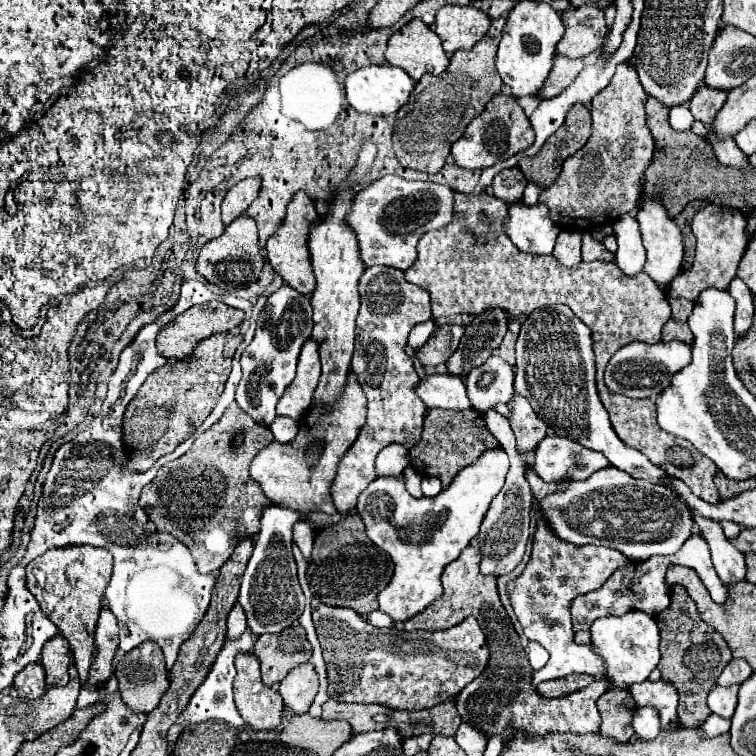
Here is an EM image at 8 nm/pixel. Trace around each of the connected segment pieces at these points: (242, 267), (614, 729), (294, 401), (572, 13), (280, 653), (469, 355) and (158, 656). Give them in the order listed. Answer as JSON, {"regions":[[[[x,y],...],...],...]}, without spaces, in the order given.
{"regions":[[[[241,215],[237,221],[225,227],[223,235],[209,241],[197,259],[197,273],[201,273],[207,281],[219,285],[221,289],[237,289],[247,287],[249,283],[255,283],[259,279],[259,273],[263,269],[263,255],[257,243],[257,225],[255,219]]],[[[609,689],[599,701],[601,715],[601,735],[613,737],[619,743],[627,743],[635,733],[631,727],[631,719],[637,711],[637,703],[633,701],[629,689]]],[[[309,339],[301,349],[293,385],[289,385],[289,389],[285,391],[285,397],[281,397],[277,405],[277,413],[299,421],[311,407],[311,399],[319,383],[319,375],[321,375],[319,345],[313,339]]],[[[583,5],[563,13],[565,35],[557,45],[557,53],[565,57],[585,57],[601,49],[609,31],[603,9],[595,5]]],[[[291,625],[279,635],[261,635],[253,647],[253,653],[261,661],[261,675],[265,685],[277,685],[293,667],[307,663],[311,657],[311,645],[301,625]]],[[[489,309],[475,317],[475,321],[465,327],[459,349],[447,359],[447,373],[457,377],[467,377],[471,369],[487,361],[495,347],[501,345],[507,331],[509,317],[501,309]]],[[[153,641],[141,643],[133,651],[125,653],[121,657],[121,661],[117,663],[115,677],[119,681],[119,693],[121,693],[123,701],[125,701],[125,705],[131,707],[135,713],[153,711],[159,705],[161,697],[169,689],[169,673],[167,673],[167,667],[165,667],[165,659],[163,659],[161,647],[157,643],[153,643]]]]}

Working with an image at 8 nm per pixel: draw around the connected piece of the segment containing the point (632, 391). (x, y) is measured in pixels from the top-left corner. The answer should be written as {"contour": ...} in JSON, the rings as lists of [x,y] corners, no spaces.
{"contour":[[[681,341],[671,343],[633,343],[621,347],[615,357],[609,361],[605,369],[605,383],[613,393],[621,393],[625,397],[645,399],[645,397],[657,397],[663,389],[669,387],[673,375],[687,367],[691,363],[691,347]]]}

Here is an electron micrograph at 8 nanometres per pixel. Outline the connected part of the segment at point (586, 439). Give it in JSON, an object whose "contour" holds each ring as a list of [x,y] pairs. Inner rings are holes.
{"contour":[[[565,305],[541,307],[523,319],[523,327],[517,339],[517,363],[515,363],[515,393],[529,399],[533,411],[541,415],[555,435],[581,443],[587,449],[601,451],[609,463],[635,479],[645,479],[655,485],[667,485],[673,489],[669,475],[657,469],[643,453],[627,447],[615,435],[609,415],[601,405],[595,389],[595,361],[593,339],[585,323]]]}

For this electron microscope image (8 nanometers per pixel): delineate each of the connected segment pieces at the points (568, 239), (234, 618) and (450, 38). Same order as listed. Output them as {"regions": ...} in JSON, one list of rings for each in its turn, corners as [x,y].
{"regions":[[[[561,231],[559,237],[557,237],[557,245],[553,249],[553,255],[565,267],[573,267],[573,265],[581,263],[581,233]]],[[[239,603],[233,605],[229,617],[227,617],[227,637],[229,639],[237,639],[243,631],[247,629],[247,621],[245,621],[245,611]]],[[[445,5],[435,15],[435,33],[443,39],[443,49],[453,55],[459,49],[471,49],[491,27],[491,19],[473,5]]]]}

